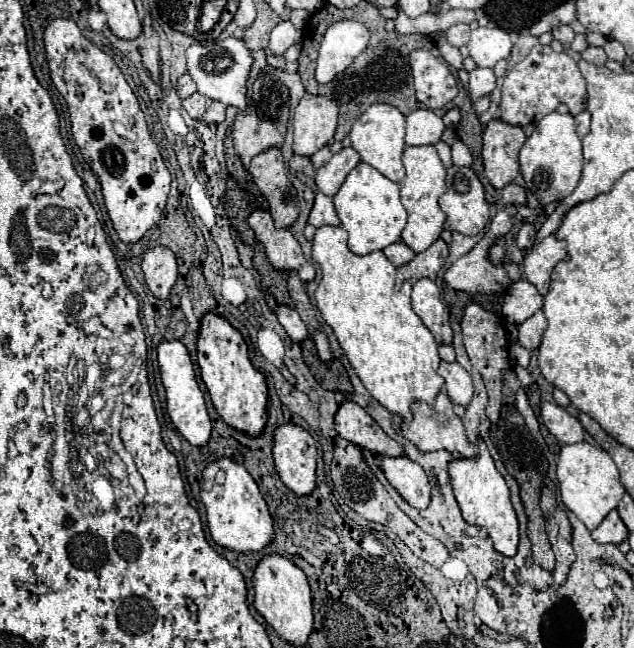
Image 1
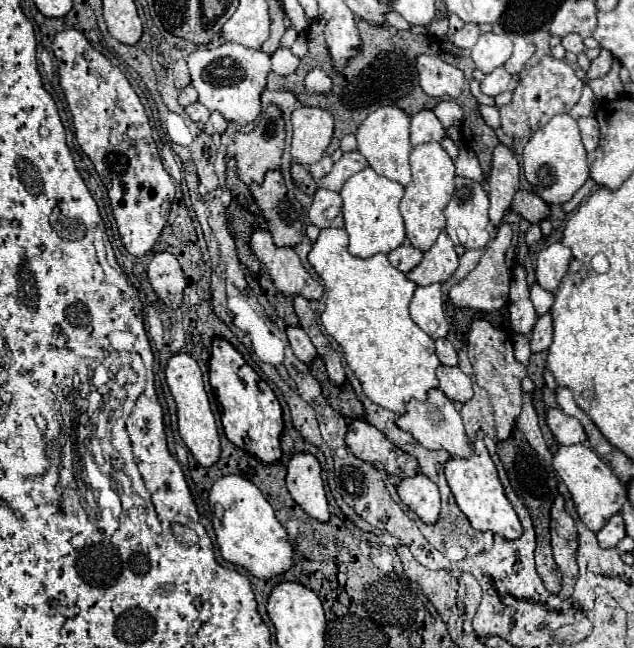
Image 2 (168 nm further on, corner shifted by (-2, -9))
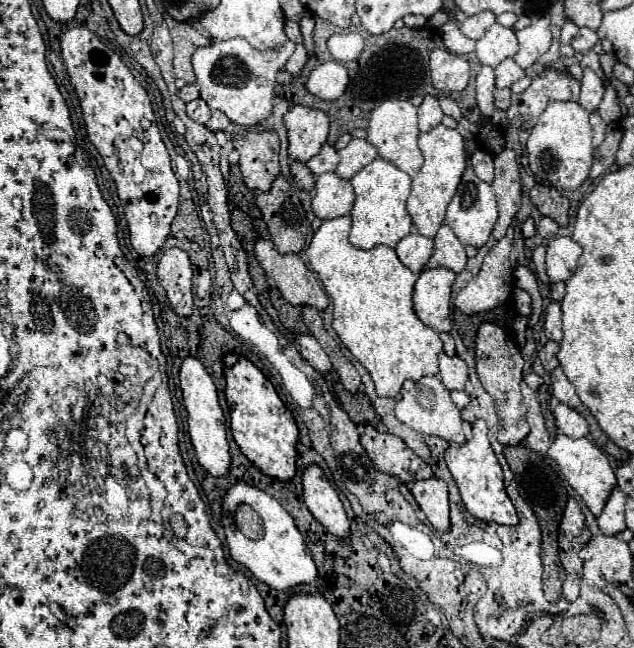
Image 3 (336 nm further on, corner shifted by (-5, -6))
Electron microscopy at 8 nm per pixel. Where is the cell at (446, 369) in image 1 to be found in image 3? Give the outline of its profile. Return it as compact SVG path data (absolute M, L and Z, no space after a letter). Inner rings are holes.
M441 351L439 353L439 371L441 371L439 373L441 381L449 391L465 387L465 383L467 383L467 365L459 355L449 357Z

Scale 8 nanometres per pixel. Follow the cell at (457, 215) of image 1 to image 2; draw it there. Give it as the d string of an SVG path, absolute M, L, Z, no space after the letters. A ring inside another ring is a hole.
M456 176L456 190L444 208L446 232L454 244L466 250L484 248L490 240L488 194L484 186L470 178Z

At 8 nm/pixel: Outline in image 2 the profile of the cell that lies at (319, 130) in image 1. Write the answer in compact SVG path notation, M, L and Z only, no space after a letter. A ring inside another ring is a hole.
M298 106L292 112L292 158L298 164L314 164L322 158L326 146L330 144L334 134L334 118L328 114L324 108L308 108L308 106Z

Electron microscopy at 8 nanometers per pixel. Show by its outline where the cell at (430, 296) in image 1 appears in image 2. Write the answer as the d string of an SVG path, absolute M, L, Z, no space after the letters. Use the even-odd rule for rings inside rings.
M440 284L416 288L414 298L410 302L410 316L434 340L446 338L450 324L444 316L444 308L442 308Z

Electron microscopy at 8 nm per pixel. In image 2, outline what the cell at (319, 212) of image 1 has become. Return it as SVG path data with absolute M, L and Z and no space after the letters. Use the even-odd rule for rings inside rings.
M318 188L314 202L310 206L308 218L320 230L322 228L342 228L344 220L342 220L342 198L340 198L340 194L332 192L332 190Z

